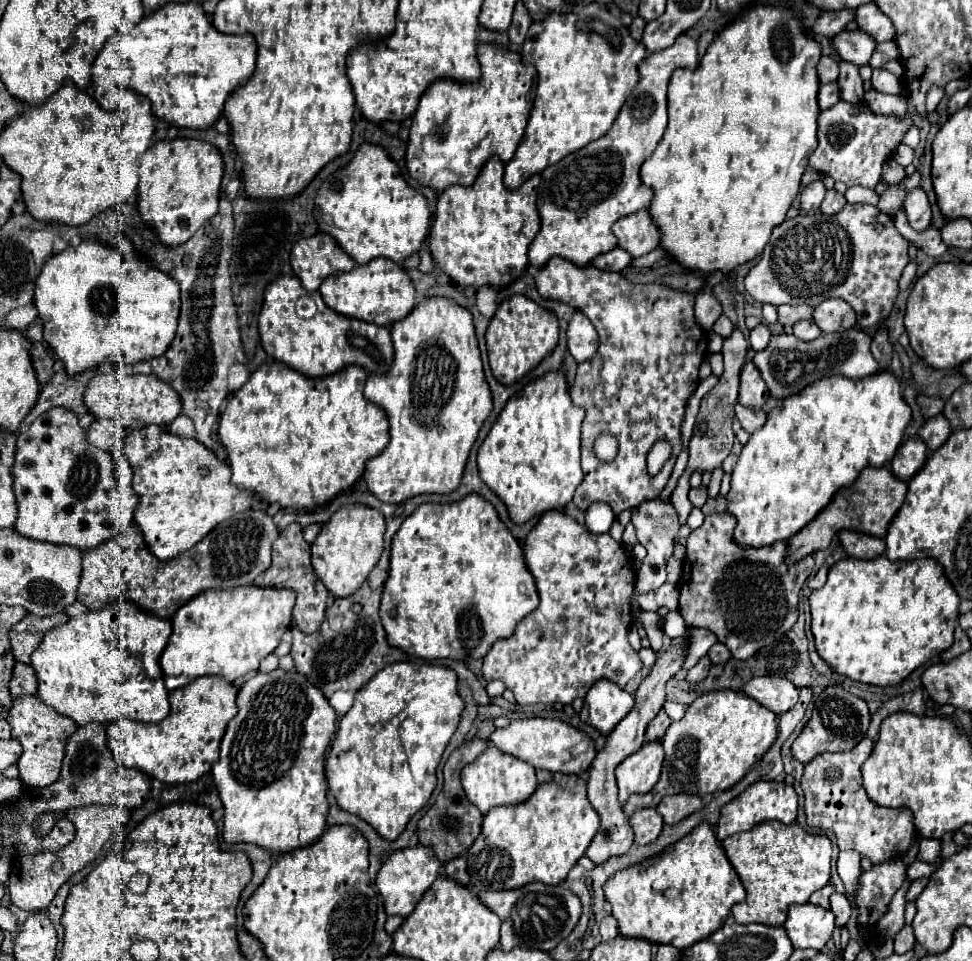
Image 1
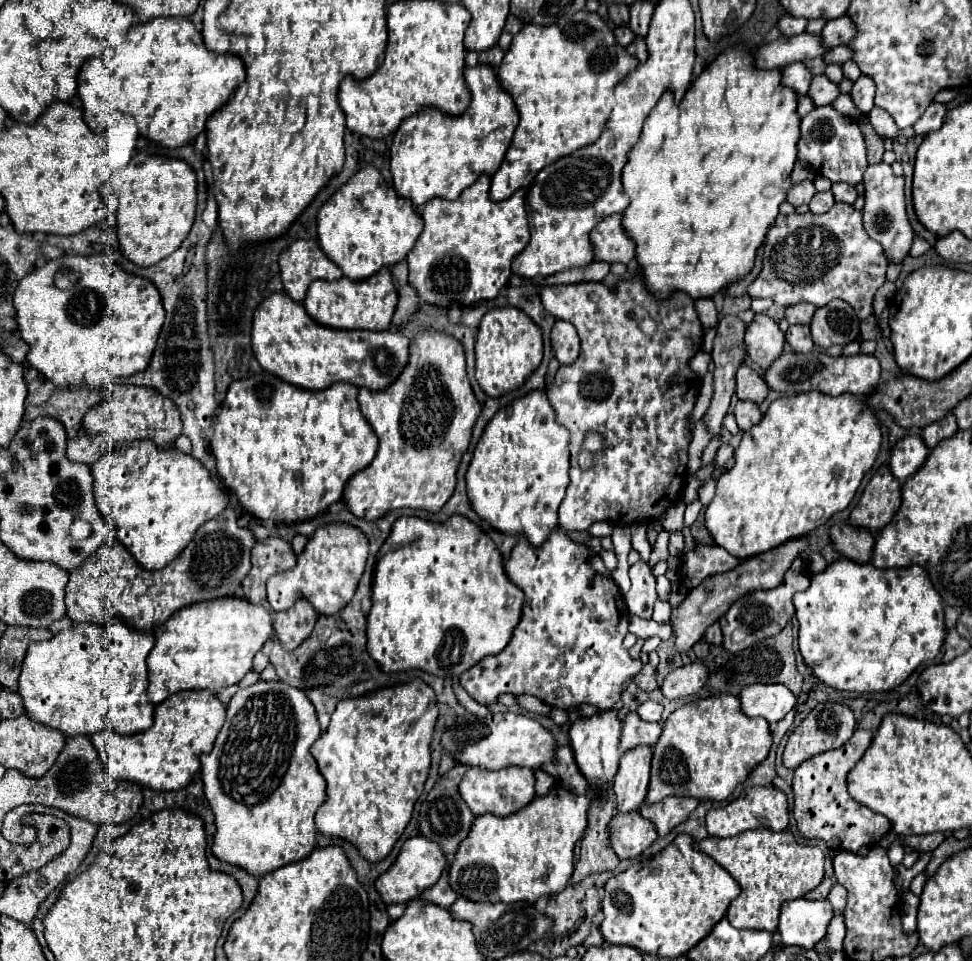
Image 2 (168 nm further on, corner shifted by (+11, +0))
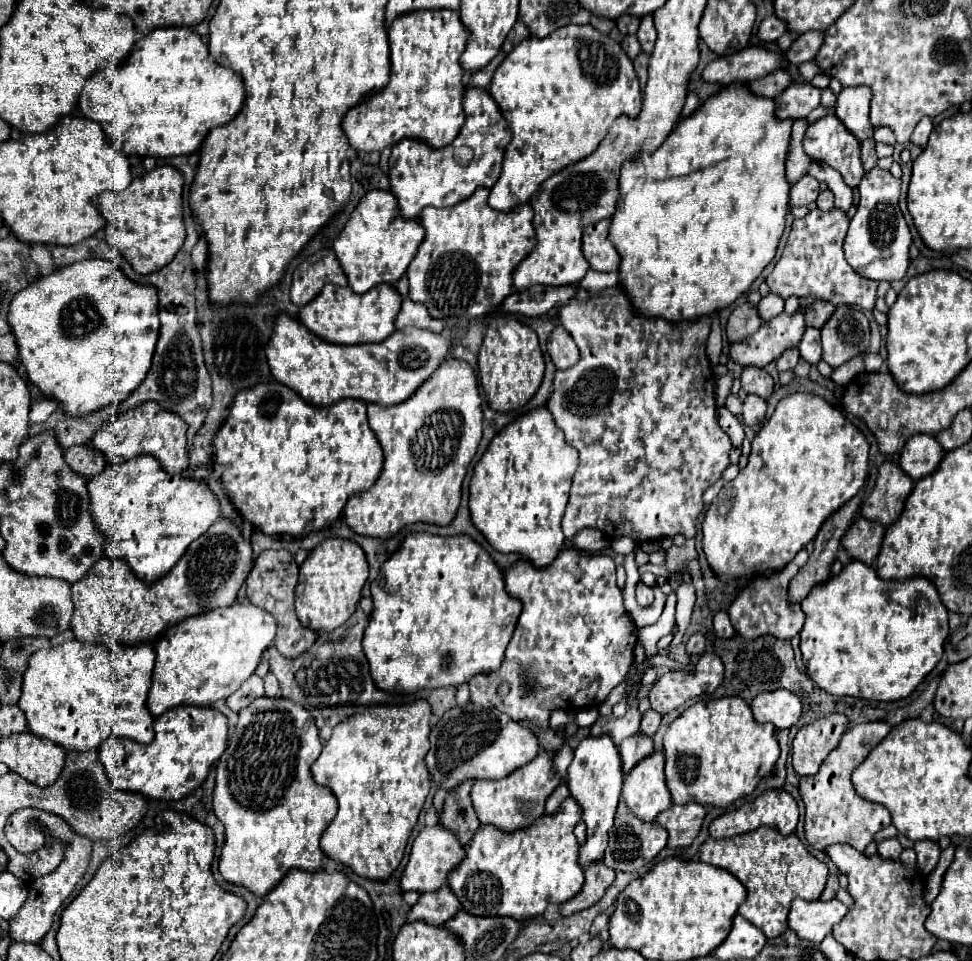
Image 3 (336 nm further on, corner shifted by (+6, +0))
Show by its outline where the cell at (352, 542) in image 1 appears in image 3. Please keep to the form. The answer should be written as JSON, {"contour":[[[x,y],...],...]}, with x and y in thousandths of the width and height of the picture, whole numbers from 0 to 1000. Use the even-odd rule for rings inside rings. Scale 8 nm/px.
{"contour":[[[357,560],[332,562],[328,568],[324,568],[318,574],[318,579],[314,581],[314,585],[308,591],[308,608],[303,612],[303,635],[306,635],[310,649],[328,658],[328,656],[345,656],[347,651],[357,647],[357,643],[365,637],[365,633],[369,629],[371,612],[373,612],[376,604],[378,604],[378,579],[367,564],[357,562]]]}

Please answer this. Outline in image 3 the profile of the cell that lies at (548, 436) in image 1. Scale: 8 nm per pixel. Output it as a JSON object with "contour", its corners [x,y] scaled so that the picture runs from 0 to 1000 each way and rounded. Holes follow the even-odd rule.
{"contour":[[[561,422],[534,433],[511,450],[501,470],[489,483],[483,504],[487,545],[509,572],[538,576],[552,591],[567,587],[581,568],[577,539],[592,485],[594,468],[581,460]]]}

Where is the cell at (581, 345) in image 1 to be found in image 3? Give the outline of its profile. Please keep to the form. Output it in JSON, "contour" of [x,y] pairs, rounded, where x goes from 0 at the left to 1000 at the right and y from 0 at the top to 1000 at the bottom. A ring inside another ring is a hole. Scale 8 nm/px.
{"contour":[[[573,339],[567,345],[563,364],[573,383],[587,383],[596,377],[596,362],[594,362],[590,350],[579,339]]]}

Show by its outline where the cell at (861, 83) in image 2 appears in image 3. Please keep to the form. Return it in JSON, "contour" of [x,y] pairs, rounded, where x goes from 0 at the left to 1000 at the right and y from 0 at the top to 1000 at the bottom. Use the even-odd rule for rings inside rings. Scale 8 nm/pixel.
{"contour":[[[873,89],[867,92],[861,100],[859,121],[884,144],[896,144],[898,131],[894,127],[894,108],[896,108],[896,94],[892,89]]]}

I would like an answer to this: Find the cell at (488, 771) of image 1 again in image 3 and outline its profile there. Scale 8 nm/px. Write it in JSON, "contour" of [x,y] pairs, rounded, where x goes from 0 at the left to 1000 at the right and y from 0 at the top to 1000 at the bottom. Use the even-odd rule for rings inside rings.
{"contour":[[[557,783],[546,795],[536,797],[515,812],[489,812],[485,832],[495,857],[509,857],[515,864],[526,866],[544,860],[561,845],[561,832],[575,818],[575,814],[575,807],[567,799],[567,783]]]}

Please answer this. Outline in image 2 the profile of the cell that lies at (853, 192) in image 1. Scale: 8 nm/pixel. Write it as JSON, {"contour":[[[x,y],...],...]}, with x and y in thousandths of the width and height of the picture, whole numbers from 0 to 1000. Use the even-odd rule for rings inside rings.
{"contour":[[[866,189],[856,191],[856,202],[858,202],[860,210],[870,210],[870,212],[877,212],[883,204],[874,191],[866,191]]]}

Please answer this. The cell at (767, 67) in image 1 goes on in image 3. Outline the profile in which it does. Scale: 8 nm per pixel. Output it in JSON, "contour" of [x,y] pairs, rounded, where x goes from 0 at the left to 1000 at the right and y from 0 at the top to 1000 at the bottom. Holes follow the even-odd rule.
{"contour":[[[754,85],[748,89],[742,89],[738,98],[727,102],[711,121],[703,123],[692,137],[686,142],[686,146],[672,158],[657,158],[655,162],[647,164],[639,175],[637,185],[637,214],[635,221],[629,227],[627,248],[633,254],[635,262],[639,264],[639,298],[643,304],[657,314],[657,323],[662,327],[670,327],[670,331],[686,331],[688,335],[703,335],[707,331],[717,331],[719,327],[734,327],[750,316],[754,316],[762,306],[771,302],[771,298],[777,293],[777,289],[785,283],[785,279],[795,271],[801,248],[808,237],[808,223],[812,214],[812,198],[814,191],[808,181],[810,162],[812,162],[812,148],[814,148],[814,123],[801,125],[797,121],[797,104],[787,102],[781,98],[775,98],[769,85]]]}

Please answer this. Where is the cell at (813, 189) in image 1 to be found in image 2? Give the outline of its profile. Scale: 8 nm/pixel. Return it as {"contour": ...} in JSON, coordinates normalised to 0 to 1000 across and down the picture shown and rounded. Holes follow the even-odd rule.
{"contour":[[[827,187],[827,189],[823,189],[811,198],[811,210],[817,216],[821,216],[825,212],[831,212],[837,206],[837,202],[840,202],[840,196],[837,196],[835,187]]]}

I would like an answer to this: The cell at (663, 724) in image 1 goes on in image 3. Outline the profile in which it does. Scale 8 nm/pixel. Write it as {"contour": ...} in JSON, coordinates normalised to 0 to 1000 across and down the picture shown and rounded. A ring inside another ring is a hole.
{"contour":[[[651,764],[647,768],[643,768],[637,774],[637,785],[641,789],[641,801],[649,801],[649,797],[653,797],[653,793],[662,791],[666,785],[672,783],[672,768],[666,764]]]}

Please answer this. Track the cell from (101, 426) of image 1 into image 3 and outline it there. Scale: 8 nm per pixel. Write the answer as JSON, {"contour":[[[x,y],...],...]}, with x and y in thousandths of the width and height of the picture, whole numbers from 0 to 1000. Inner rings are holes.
{"contour":[[[81,462],[81,464],[69,466],[67,481],[73,485],[75,491],[85,493],[87,497],[96,497],[98,493],[102,493],[106,489],[108,475],[106,475],[106,470],[98,468],[92,462]]]}

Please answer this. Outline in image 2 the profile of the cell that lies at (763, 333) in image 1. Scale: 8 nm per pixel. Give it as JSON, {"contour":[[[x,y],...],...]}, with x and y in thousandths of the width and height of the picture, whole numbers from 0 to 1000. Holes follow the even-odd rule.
{"contour":[[[788,325],[778,327],[767,343],[770,370],[788,387],[805,368],[807,358],[809,348],[802,343],[800,335],[796,335]]]}

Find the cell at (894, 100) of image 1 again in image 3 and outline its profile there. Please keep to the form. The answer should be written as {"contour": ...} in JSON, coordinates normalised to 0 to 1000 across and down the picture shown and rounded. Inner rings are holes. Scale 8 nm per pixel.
{"contour":[[[902,131],[902,133],[898,135],[898,144],[900,144],[900,148],[921,150],[921,139],[919,139],[919,135],[913,133],[913,131]]]}

